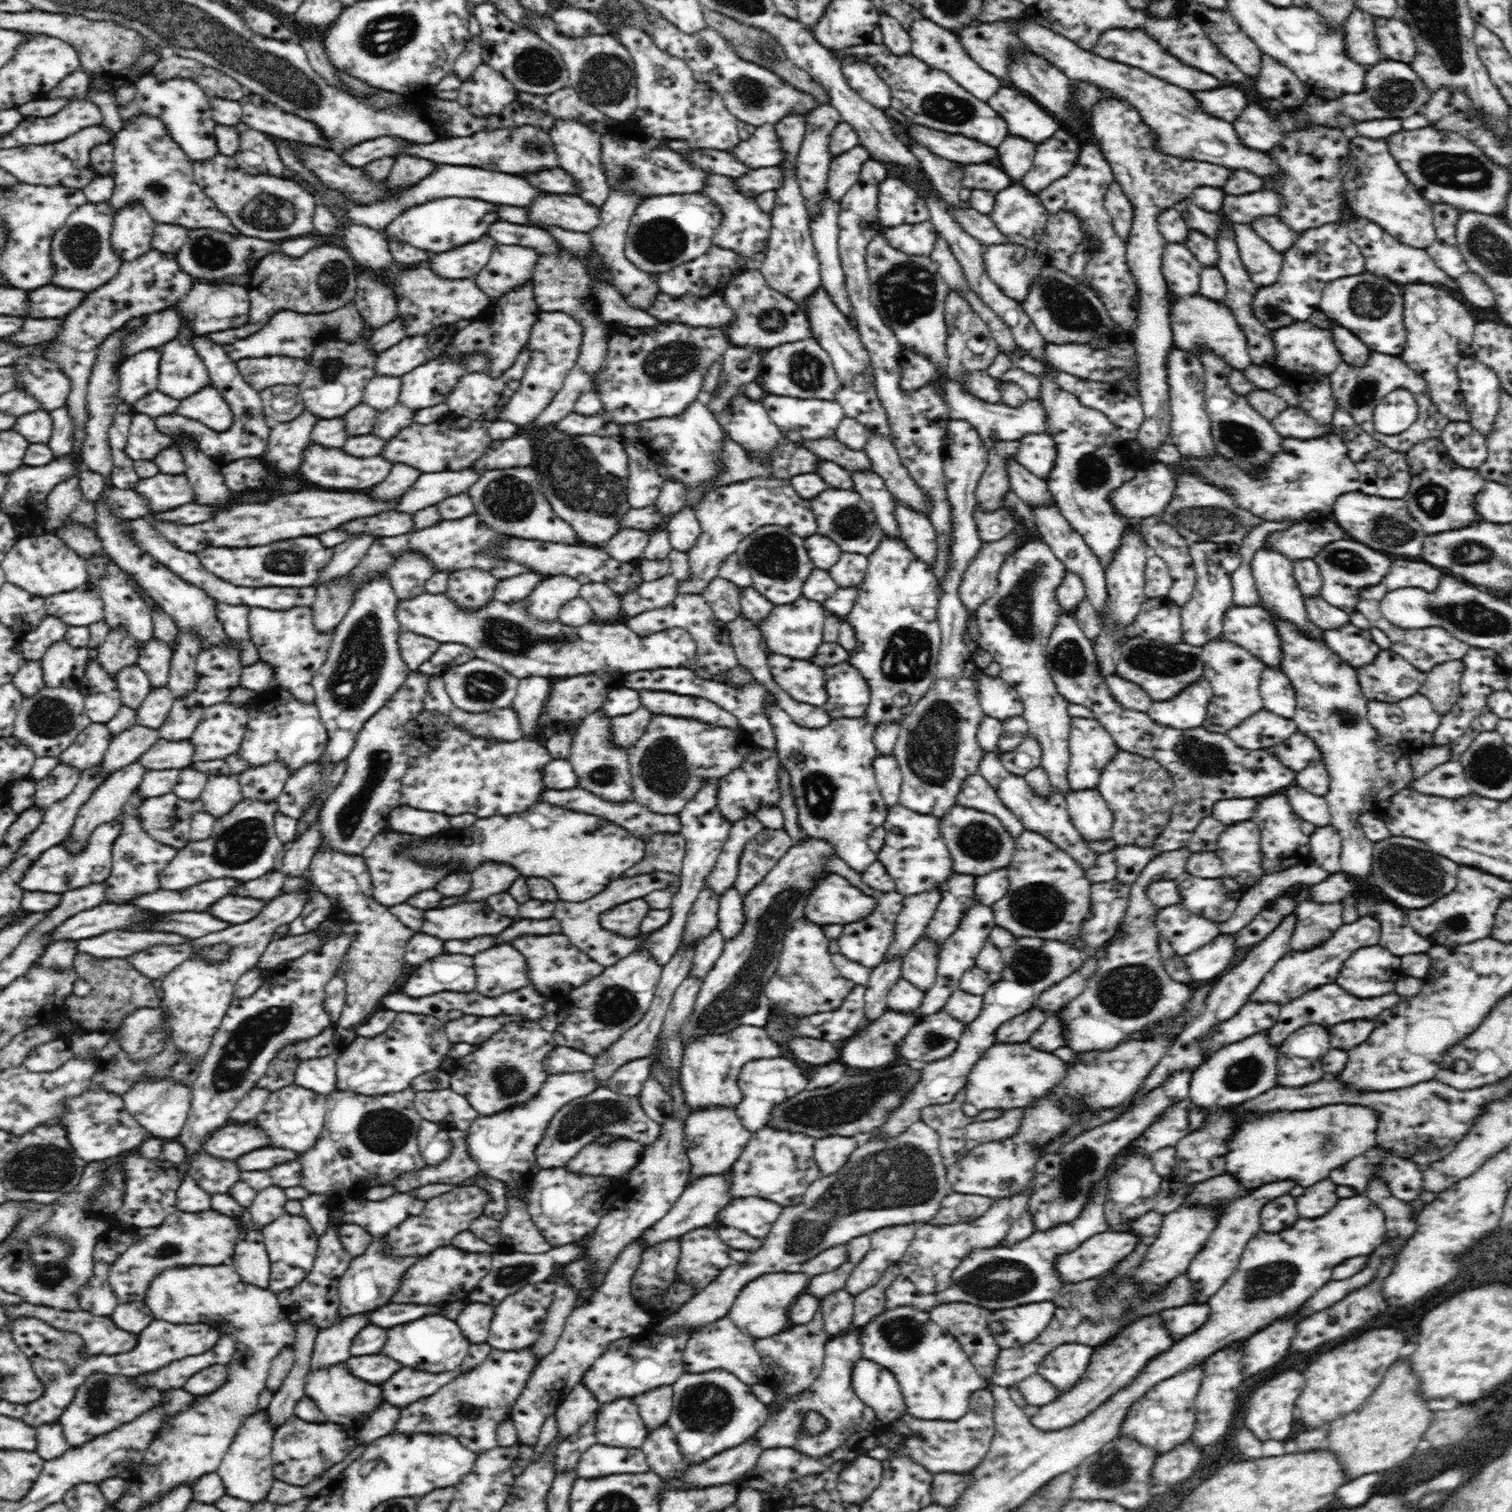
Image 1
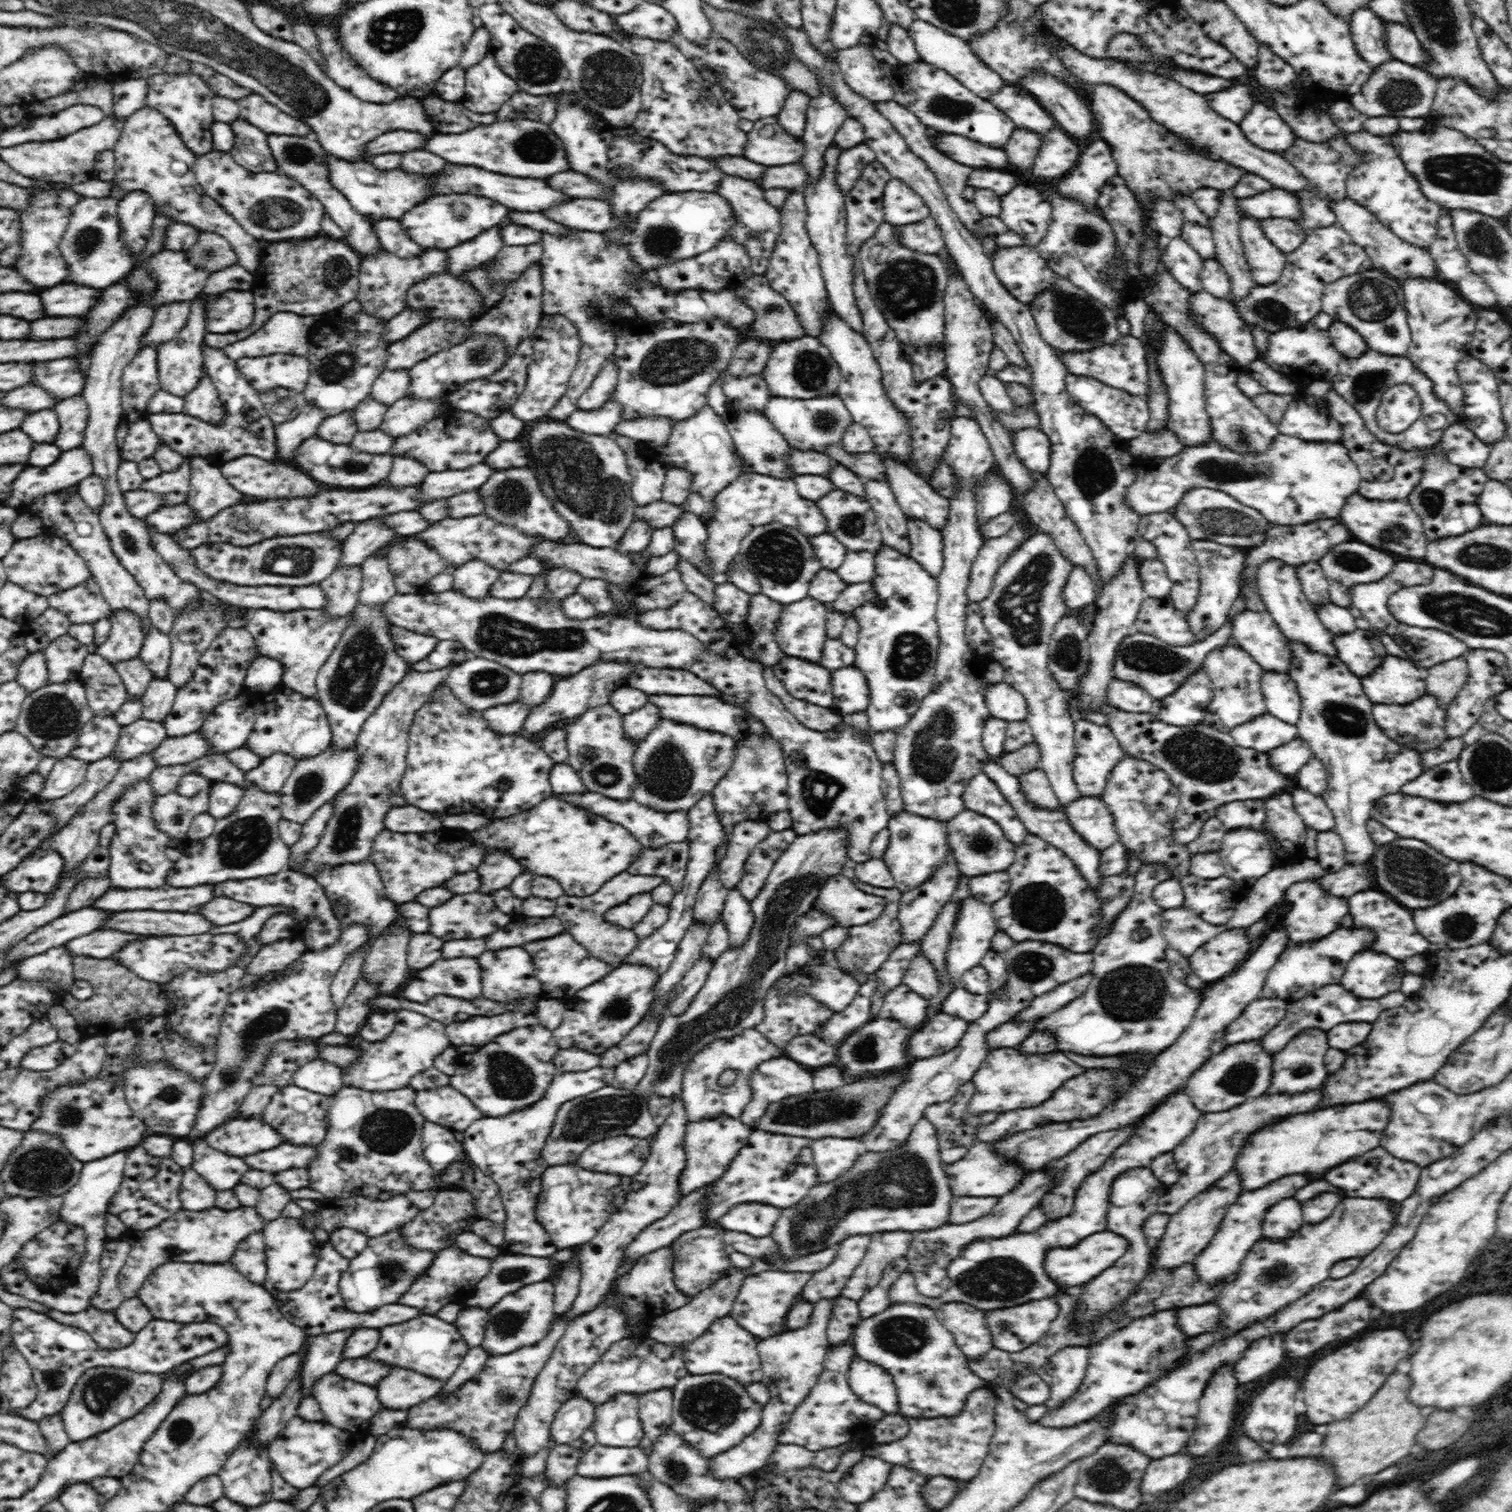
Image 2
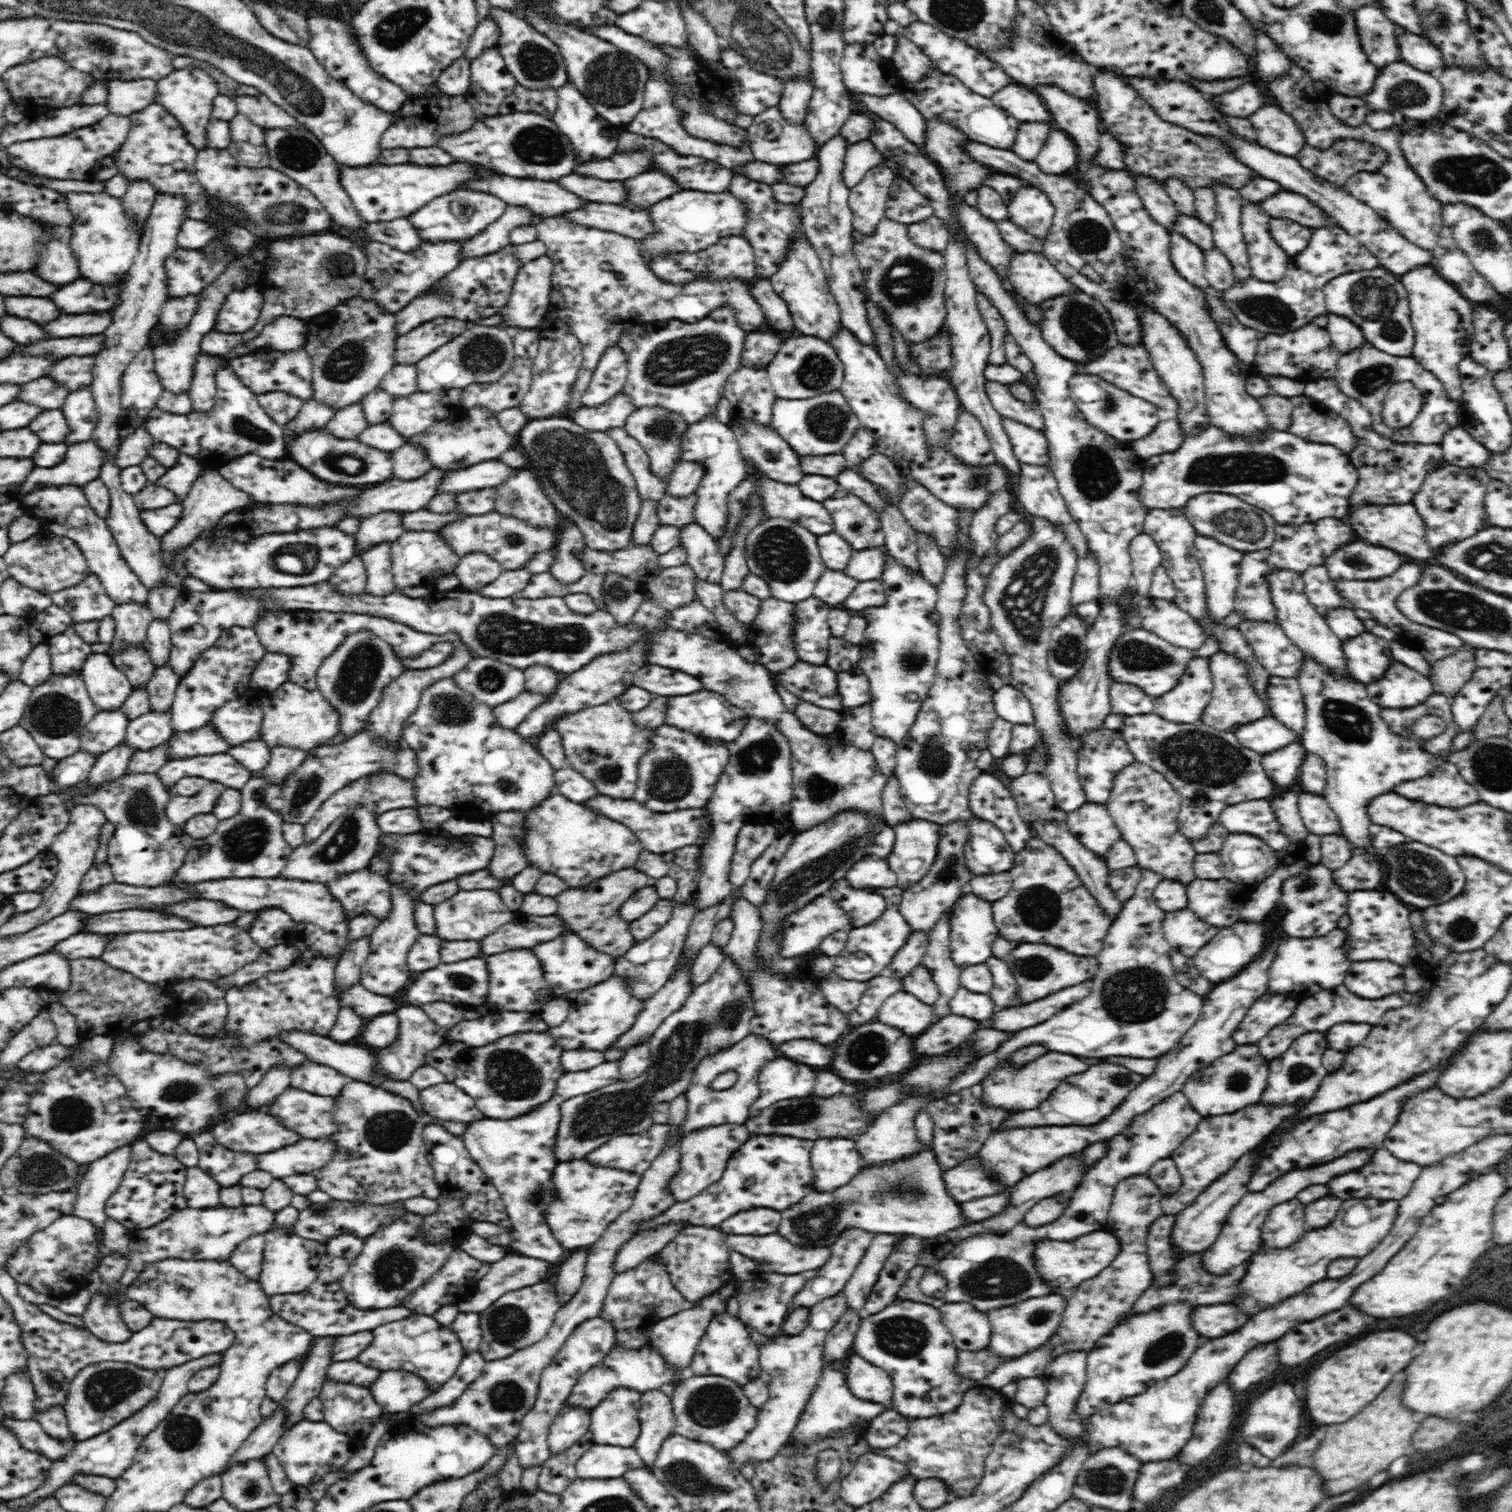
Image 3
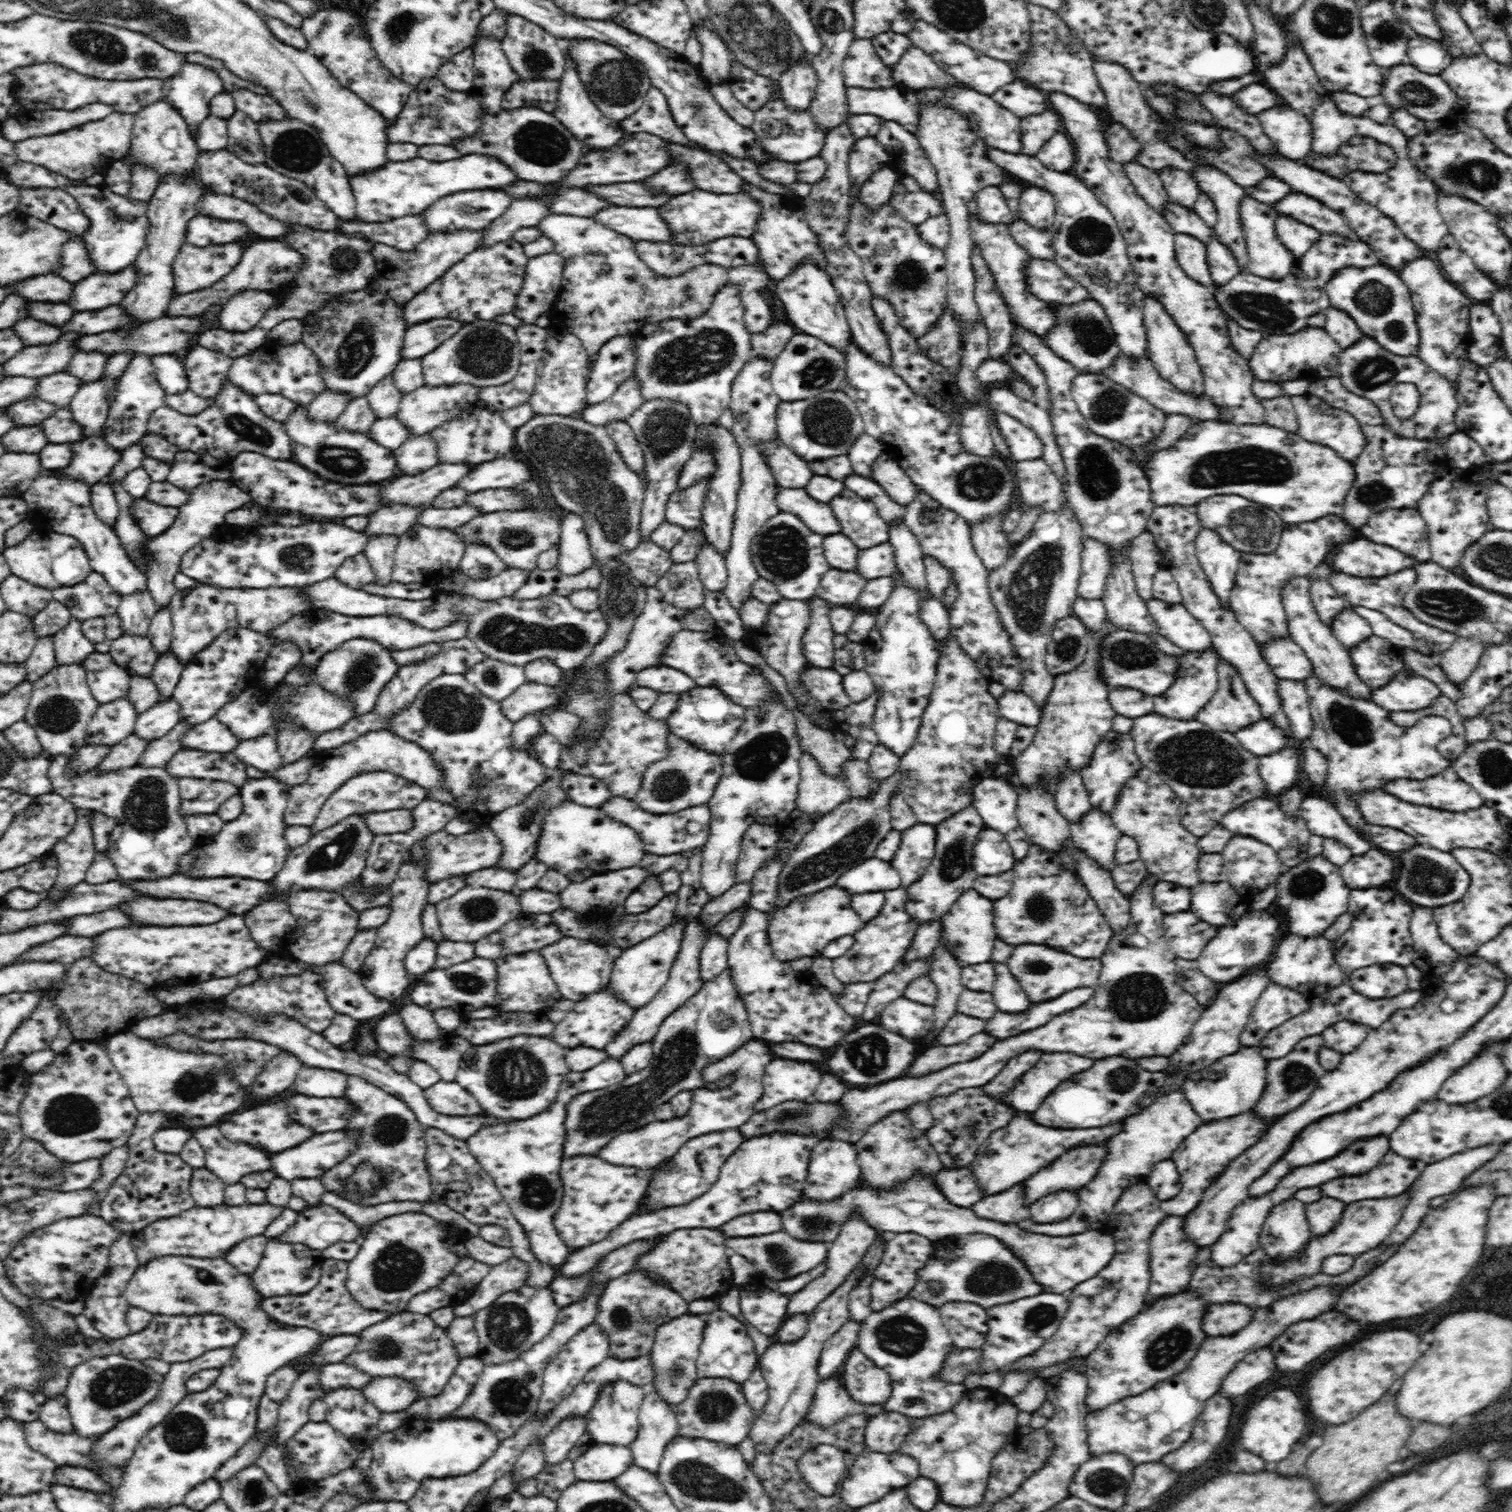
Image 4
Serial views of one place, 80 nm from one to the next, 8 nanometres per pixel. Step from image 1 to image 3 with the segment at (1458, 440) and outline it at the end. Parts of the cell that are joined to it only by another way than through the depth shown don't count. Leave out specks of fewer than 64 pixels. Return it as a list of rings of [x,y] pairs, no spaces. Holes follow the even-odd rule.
[[[1458,427],[1451,428],[1439,444],[1445,464],[1453,468],[1478,468],[1490,458],[1490,451],[1474,440],[1474,437]]]

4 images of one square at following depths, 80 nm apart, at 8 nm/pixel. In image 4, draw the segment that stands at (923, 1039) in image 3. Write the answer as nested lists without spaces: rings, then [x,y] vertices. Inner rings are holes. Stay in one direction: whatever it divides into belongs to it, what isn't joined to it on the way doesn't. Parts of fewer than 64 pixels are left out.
[[[964,1014],[952,1016],[950,1022],[946,1022],[944,1032],[938,1034],[932,1046],[952,1046],[961,1042],[966,1042],[972,1034],[984,1031],[987,1020],[981,1018],[968,1018]]]

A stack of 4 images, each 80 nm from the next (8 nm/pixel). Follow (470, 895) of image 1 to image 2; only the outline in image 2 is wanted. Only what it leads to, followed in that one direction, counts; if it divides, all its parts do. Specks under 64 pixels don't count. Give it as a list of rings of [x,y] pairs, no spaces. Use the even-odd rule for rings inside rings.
[[[498,852],[498,854],[486,856],[475,872],[480,875],[478,892],[490,894],[490,890],[500,890],[510,886],[512,880],[520,876],[524,870],[510,854]]]

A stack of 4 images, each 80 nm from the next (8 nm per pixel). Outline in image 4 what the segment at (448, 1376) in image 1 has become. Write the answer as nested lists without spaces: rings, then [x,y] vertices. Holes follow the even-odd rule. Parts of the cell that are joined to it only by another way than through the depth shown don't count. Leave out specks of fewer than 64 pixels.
[[[374,1377],[362,1388],[362,1393],[382,1413],[406,1410],[420,1398],[412,1382],[404,1382],[400,1377]]]

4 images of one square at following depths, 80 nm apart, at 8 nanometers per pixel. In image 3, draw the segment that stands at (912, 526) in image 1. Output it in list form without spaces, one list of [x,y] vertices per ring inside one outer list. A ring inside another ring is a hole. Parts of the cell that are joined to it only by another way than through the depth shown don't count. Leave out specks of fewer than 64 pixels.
[[[917,532],[916,544],[919,570],[924,575],[924,579],[928,579],[937,588],[946,570],[944,555],[940,553],[935,540],[922,532]]]

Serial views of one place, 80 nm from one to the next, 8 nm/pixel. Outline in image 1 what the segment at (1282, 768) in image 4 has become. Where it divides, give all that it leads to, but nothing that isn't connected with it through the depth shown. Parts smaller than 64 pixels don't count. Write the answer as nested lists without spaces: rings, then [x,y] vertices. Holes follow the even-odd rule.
[[[1298,731],[1290,735],[1288,740],[1272,746],[1269,751],[1296,774],[1312,764],[1323,763],[1322,753],[1316,742]]]

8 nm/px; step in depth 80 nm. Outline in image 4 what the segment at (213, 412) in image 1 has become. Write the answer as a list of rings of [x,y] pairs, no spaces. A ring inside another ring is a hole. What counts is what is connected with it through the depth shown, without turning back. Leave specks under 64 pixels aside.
[[[194,344],[184,355],[189,390],[200,398],[214,399],[224,386],[232,363],[231,356]]]

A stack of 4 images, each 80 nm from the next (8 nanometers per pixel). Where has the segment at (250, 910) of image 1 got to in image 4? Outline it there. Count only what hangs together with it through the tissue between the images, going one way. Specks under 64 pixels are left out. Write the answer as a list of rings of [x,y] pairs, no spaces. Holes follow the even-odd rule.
[[[138,898],[120,906],[118,910],[130,914],[140,924],[152,926],[204,926],[208,922],[220,922],[230,912],[208,902],[194,900],[152,900]]]

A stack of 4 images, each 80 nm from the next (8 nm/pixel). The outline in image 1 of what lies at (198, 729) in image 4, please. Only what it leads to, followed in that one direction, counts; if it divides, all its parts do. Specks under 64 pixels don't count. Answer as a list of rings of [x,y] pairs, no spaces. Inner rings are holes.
[[[159,739],[148,752],[144,752],[138,758],[138,763],[148,771],[180,770],[193,764],[192,756],[194,756],[192,741],[187,739],[168,742],[164,739]]]

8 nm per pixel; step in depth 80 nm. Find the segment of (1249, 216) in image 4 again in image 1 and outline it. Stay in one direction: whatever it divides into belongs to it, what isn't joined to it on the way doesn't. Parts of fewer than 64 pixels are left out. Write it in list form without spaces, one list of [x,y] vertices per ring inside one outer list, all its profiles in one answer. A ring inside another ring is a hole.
[[[1251,223],[1235,224],[1235,241],[1240,259],[1250,275],[1252,283],[1260,289],[1274,285],[1282,271],[1284,256],[1260,238],[1251,227]]]

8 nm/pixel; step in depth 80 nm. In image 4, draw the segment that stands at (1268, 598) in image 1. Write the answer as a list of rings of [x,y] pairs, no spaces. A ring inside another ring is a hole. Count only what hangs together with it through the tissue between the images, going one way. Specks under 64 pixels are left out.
[[[1290,577],[1287,585],[1283,586],[1283,607],[1286,613],[1288,632],[1291,639],[1302,648],[1306,656],[1311,660],[1313,672],[1324,685],[1332,689],[1340,689],[1342,693],[1348,693],[1352,697],[1362,697],[1362,699],[1371,700],[1370,688],[1354,670],[1351,654],[1348,647],[1340,643],[1334,636],[1331,626],[1326,625],[1320,620],[1315,611],[1310,596],[1309,577]]]

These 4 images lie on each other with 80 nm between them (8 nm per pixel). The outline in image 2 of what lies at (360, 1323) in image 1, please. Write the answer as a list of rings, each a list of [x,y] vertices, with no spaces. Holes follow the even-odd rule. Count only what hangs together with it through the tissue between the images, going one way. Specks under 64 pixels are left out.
[[[346,1329],[331,1333],[322,1333],[310,1338],[309,1346],[300,1368],[302,1375],[302,1398],[311,1396],[315,1382],[335,1370],[336,1364],[344,1359],[346,1340],[354,1330]]]

